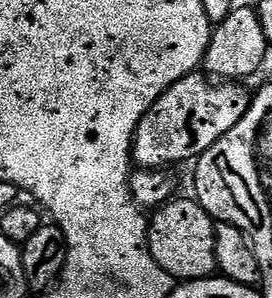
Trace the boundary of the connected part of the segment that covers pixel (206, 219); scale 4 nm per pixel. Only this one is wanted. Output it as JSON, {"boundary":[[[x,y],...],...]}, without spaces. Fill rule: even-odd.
{"boundary":[[[173,198],[155,208],[148,225],[148,248],[160,268],[173,280],[207,279],[217,270],[216,223],[206,209],[194,200]]]}

